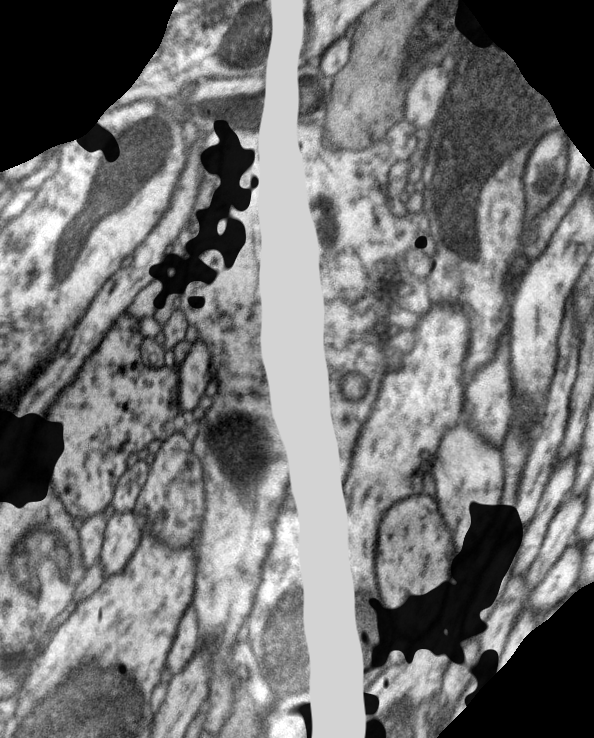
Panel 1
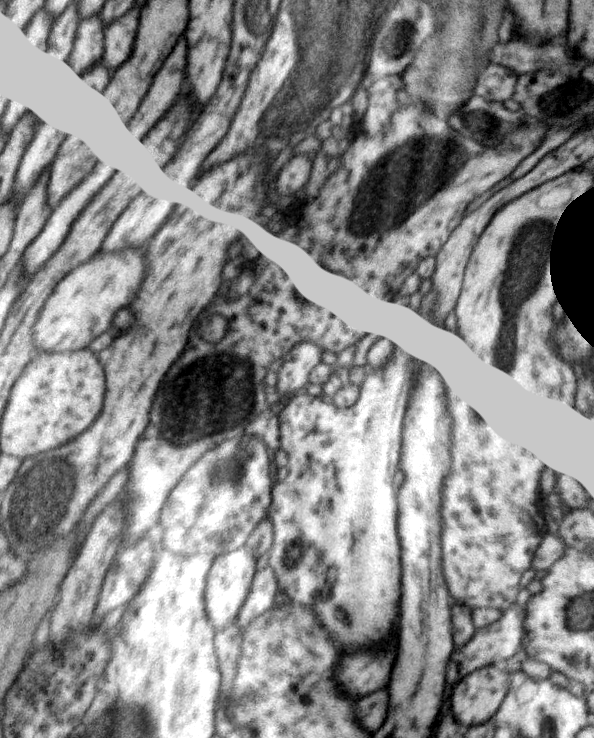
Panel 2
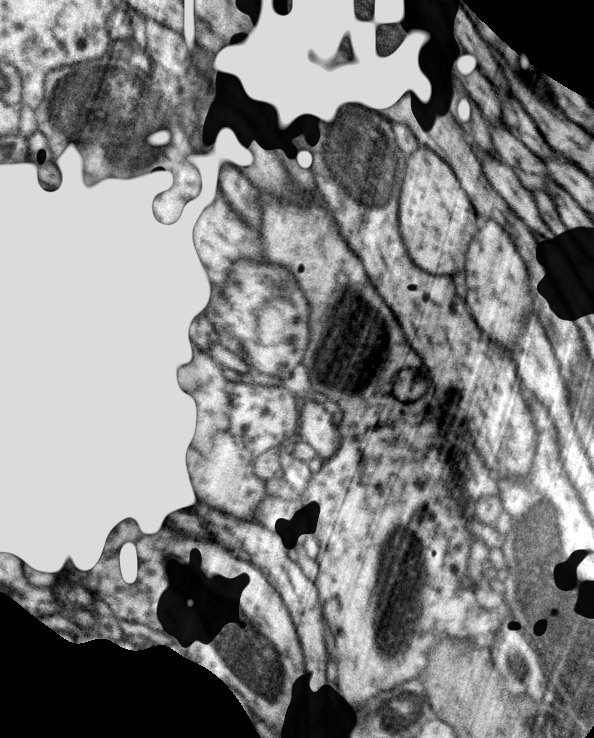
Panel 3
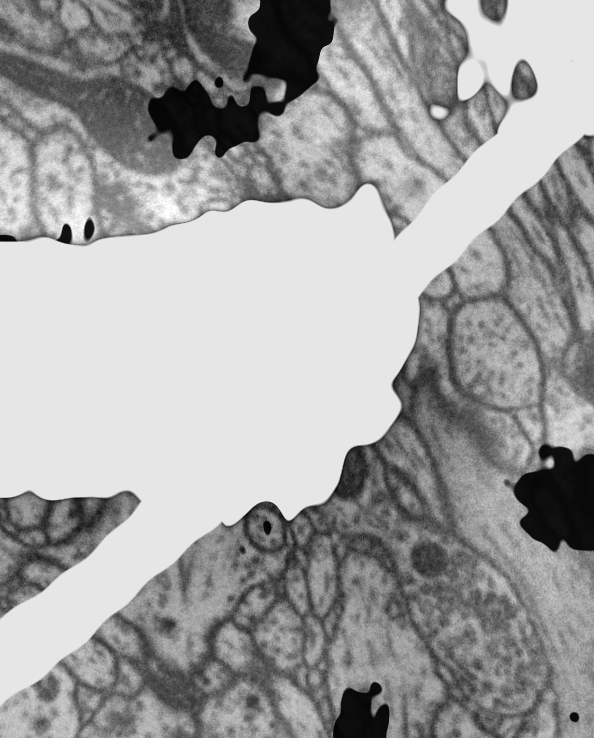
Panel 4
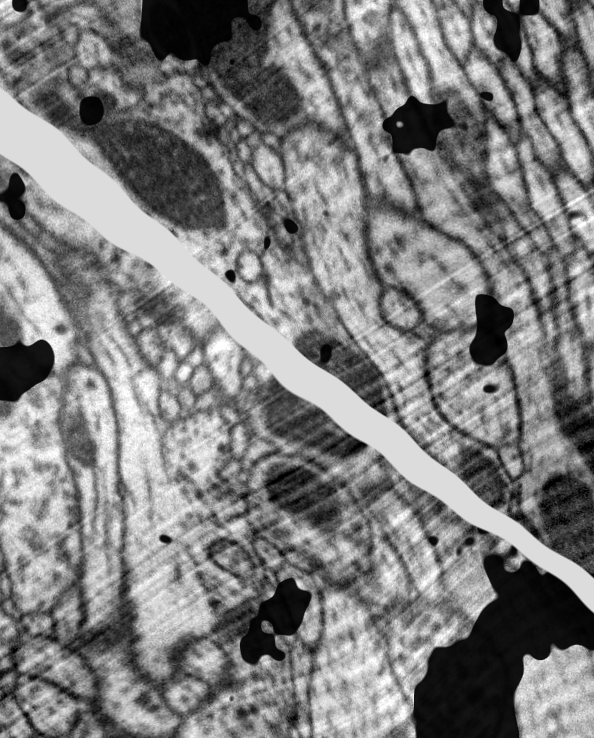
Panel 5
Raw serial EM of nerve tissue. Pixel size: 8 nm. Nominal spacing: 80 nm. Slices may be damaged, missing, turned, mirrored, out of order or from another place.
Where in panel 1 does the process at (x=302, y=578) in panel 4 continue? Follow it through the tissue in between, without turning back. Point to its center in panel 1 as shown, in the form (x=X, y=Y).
(x=93, y=533)

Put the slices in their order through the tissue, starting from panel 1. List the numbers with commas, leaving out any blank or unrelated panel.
1, 3, 2, 5, 4

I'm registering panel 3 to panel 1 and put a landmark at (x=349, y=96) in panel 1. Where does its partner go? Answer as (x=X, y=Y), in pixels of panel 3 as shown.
(x=443, y=692)

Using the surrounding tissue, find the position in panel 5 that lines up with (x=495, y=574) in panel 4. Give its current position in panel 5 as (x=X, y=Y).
(x=469, y=617)

